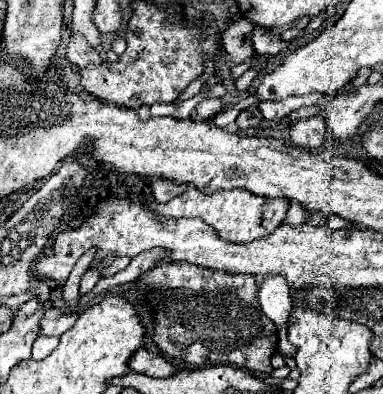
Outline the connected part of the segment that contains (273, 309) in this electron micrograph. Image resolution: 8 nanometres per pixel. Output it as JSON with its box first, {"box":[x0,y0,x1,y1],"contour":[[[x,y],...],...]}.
{"box":[258,277,296,357],"contour":[[[264,277],[262,287],[258,289],[258,301],[262,311],[278,325],[278,351],[285,355],[294,357],[296,347],[288,341],[287,325],[290,315],[290,289],[284,281],[284,277]]]}

